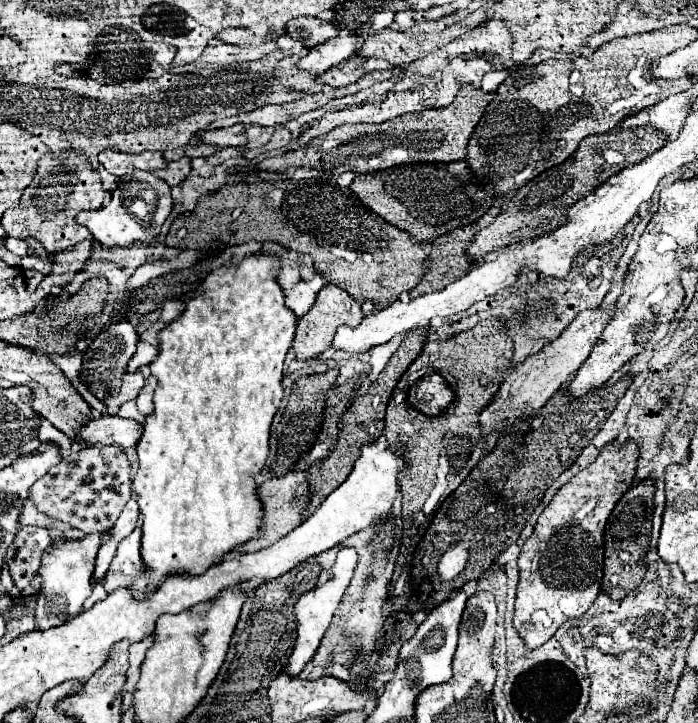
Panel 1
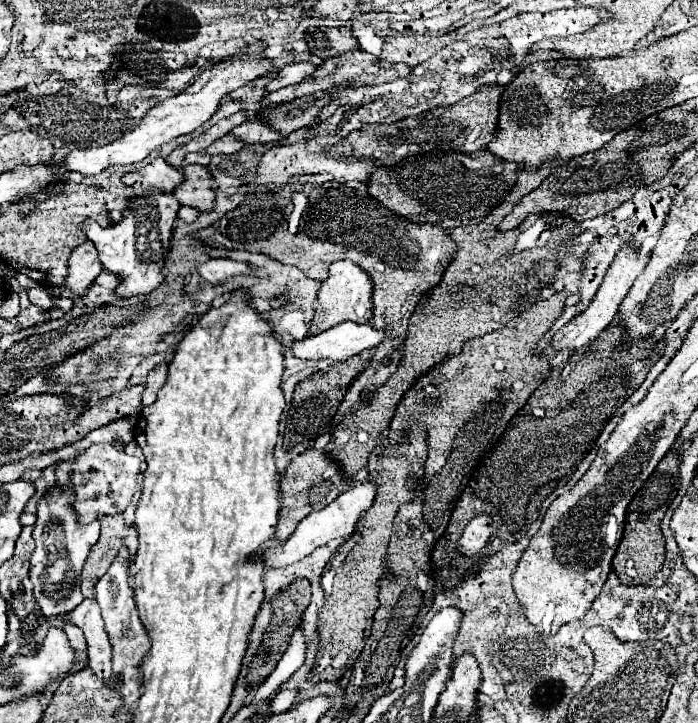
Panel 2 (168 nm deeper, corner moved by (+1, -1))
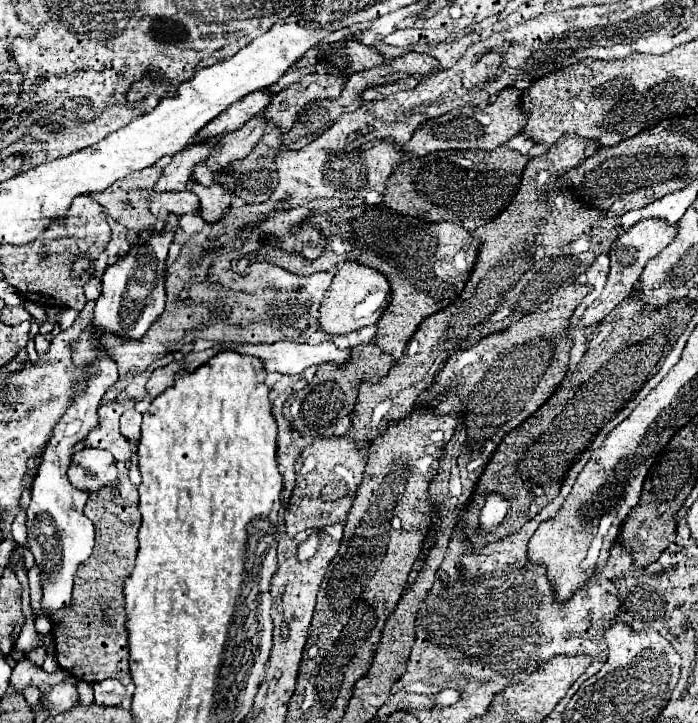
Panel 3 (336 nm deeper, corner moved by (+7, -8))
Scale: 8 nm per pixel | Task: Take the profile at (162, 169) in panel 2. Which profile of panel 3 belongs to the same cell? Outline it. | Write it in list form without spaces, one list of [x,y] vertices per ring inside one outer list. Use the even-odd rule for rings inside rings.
[[[143,190],[143,192],[147,192],[149,210],[157,220],[165,220],[169,212],[175,212],[177,216],[181,216],[181,214],[197,214],[199,210],[199,200],[189,190],[179,190],[179,192]]]

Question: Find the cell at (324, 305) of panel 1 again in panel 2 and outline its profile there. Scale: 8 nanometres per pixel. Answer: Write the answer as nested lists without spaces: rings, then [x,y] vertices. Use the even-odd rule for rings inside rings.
[[[335,261],[329,267],[329,277],[323,281],[317,293],[317,311],[309,327],[309,335],[317,335],[343,321],[367,323],[373,317],[373,281],[367,271],[351,261]]]

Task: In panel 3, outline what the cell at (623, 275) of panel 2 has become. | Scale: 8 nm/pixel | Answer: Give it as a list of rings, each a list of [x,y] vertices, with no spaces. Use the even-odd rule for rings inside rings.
[[[645,218],[641,222],[637,222],[631,230],[627,230],[625,234],[621,234],[611,250],[609,250],[609,258],[611,258],[611,272],[609,272],[609,278],[607,278],[607,284],[599,296],[599,300],[595,300],[581,316],[581,326],[583,328],[591,328],[595,324],[599,324],[615,306],[617,302],[625,300],[625,296],[631,292],[631,288],[637,286],[639,282],[639,274],[643,272],[645,264],[657,256],[675,236],[675,226],[667,226],[663,220],[653,220],[653,218]]]

